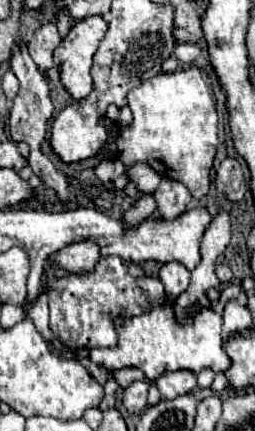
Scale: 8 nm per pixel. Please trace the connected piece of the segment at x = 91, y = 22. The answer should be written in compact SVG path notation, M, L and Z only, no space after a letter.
M89 16L83 22L75 24L69 32L69 36L57 46L55 50L55 64L61 72L61 82L67 88L67 92L73 96L73 100L81 100L91 94L93 90L93 78L91 78L91 66L93 66L93 54L97 52L103 36L107 32L107 22L101 16Z

